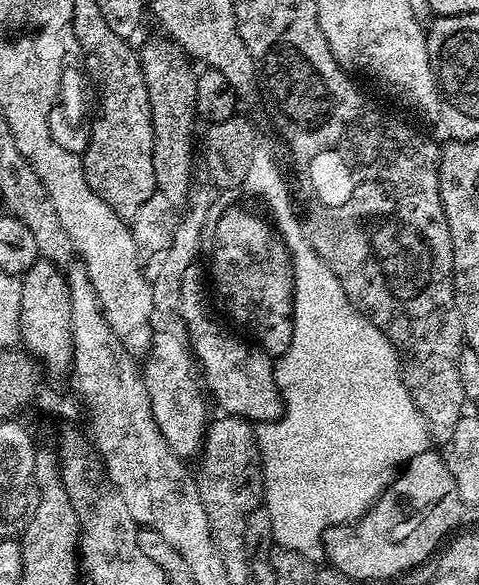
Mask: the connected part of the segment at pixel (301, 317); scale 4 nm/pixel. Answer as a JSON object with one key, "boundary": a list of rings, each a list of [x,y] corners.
{"boundary":[[[265,146],[258,147],[255,158],[251,158],[251,167],[247,170],[247,178],[244,187],[258,188],[263,199],[269,203],[273,211],[272,223],[286,248],[289,249],[289,259],[293,262],[293,337],[291,346],[275,364],[277,373],[277,388],[281,391],[281,400],[285,403],[285,413],[277,420],[266,424],[257,424],[255,428],[258,454],[261,456],[261,468],[264,472],[264,501],[263,506],[271,514],[271,526],[273,527],[273,539],[278,545],[287,550],[295,550],[295,554],[303,554],[303,558],[314,562],[320,561],[325,554],[324,538],[328,528],[336,524],[352,524],[381,497],[382,490],[393,481],[399,469],[408,464],[411,458],[415,458],[430,447],[429,431],[415,406],[411,402],[411,394],[407,394],[405,383],[401,380],[401,361],[393,348],[393,343],[379,331],[374,324],[353,307],[353,303],[347,298],[343,286],[339,286],[339,278],[335,278],[335,270],[327,266],[325,259],[311,246],[303,220],[300,215],[293,213],[293,200],[289,197],[289,188],[285,185],[285,178],[277,169],[277,162]]]}

